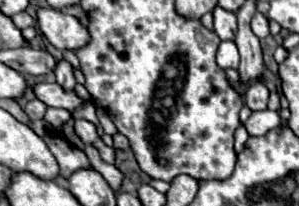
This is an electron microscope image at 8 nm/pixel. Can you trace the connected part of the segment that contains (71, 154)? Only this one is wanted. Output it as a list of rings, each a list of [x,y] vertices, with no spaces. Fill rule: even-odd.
[[[48,131],[42,135],[42,139],[46,141],[46,145],[50,147],[50,151],[54,153],[54,157],[58,161],[58,167],[60,167],[58,179],[68,179],[72,173],[76,173],[80,169],[94,169],[86,157],[86,153],[72,147],[62,135]]]

